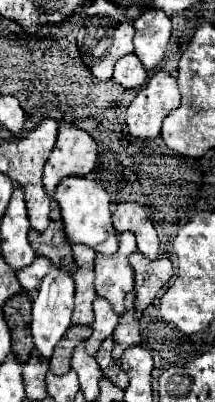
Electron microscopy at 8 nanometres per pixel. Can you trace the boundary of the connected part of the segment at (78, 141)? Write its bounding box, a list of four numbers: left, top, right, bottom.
[43,124,97,196]

